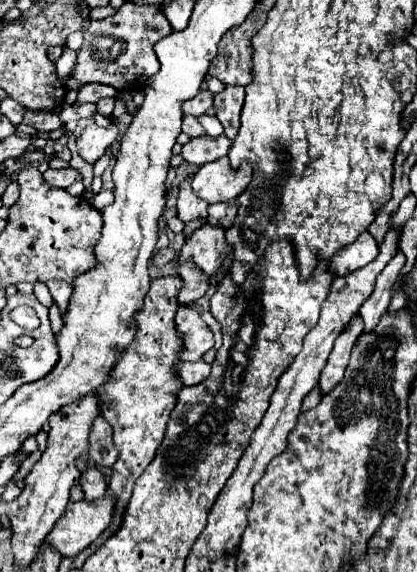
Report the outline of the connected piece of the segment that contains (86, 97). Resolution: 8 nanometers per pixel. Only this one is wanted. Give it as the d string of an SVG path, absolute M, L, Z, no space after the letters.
M84 84L78 90L78 102L98 102L106 96L116 96L118 90L110 88L108 84Z

